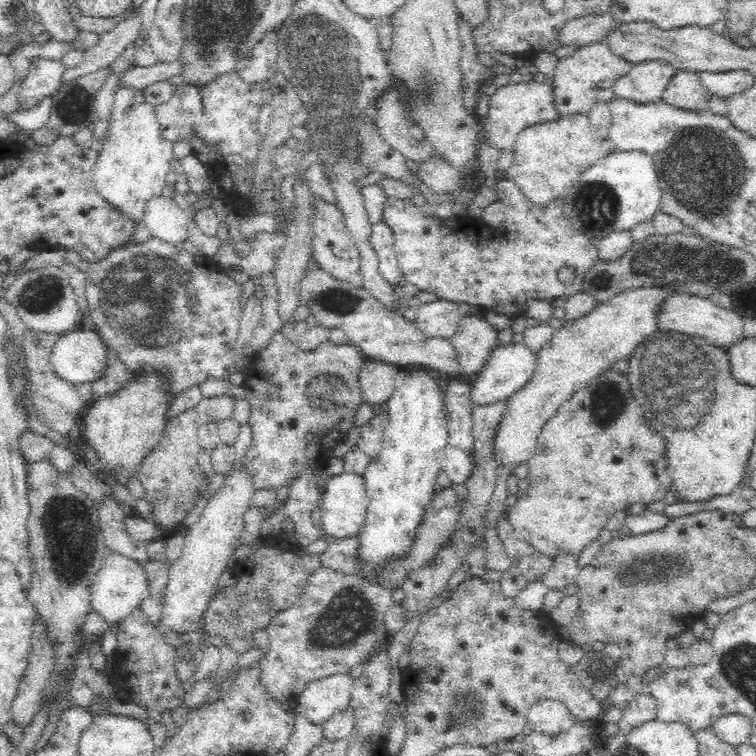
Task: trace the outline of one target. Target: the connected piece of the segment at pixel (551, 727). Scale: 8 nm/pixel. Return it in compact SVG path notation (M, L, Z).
M545 699L530 708L527 723L538 735L544 734L554 739L570 730L576 721L562 702Z

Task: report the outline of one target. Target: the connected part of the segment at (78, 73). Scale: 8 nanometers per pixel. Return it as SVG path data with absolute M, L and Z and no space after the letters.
M140 14L130 16L124 20L120 20L112 30L99 35L99 39L95 45L89 47L84 51L83 59L75 67L65 69L63 72L63 82L65 84L73 84L78 78L88 75L90 73L106 69L113 64L113 61L124 52L124 48L131 46L136 41L141 33Z

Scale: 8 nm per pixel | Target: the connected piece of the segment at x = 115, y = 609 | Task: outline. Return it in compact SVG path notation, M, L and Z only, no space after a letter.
M109 551L90 588L91 608L96 610L106 623L119 623L123 620L122 618L139 608L141 602L149 597L148 584L143 566L137 564L134 560Z

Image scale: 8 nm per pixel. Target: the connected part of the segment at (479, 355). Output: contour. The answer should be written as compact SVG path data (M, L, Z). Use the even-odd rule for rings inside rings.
M463 315L454 336L450 339L464 380L472 381L499 344L497 331L482 317Z

